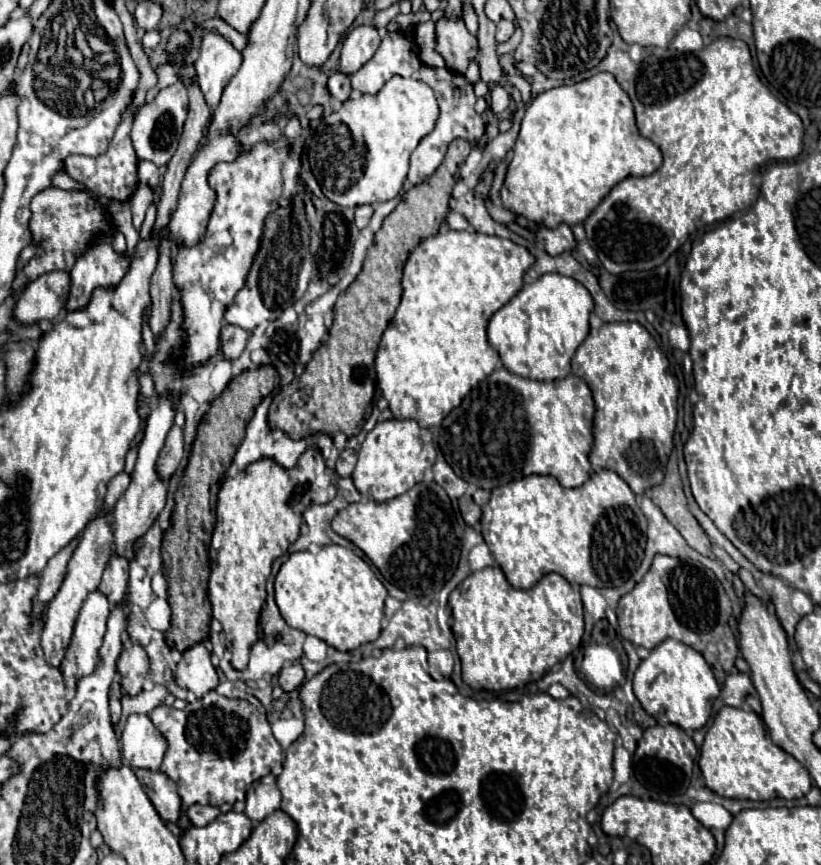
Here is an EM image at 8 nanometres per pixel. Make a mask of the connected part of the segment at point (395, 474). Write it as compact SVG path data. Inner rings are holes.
M390 419L376 423L376 427L366 435L358 451L358 463L352 473L352 481L364 497L374 501L388 501L420 483L424 471L430 469L434 461L436 449L428 429L422 429L416 421Z

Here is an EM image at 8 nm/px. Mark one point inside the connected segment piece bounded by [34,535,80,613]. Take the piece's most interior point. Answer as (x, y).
(53, 575)

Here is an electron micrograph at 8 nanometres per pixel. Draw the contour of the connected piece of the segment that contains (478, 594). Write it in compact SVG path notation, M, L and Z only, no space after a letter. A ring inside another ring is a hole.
M498 565L470 573L448 597L452 609L452 631L458 641L462 661L462 679L472 689L504 691L516 689L530 681L538 681L552 665L564 661L568 653L578 649L584 634L584 615L579 588L570 585L558 573L544 575L532 589L514 589Z

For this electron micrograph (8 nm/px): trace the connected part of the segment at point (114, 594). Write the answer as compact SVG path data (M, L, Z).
M118 553L110 555L98 589L108 597L112 605L126 599L126 593L128 593L128 559L126 557Z

